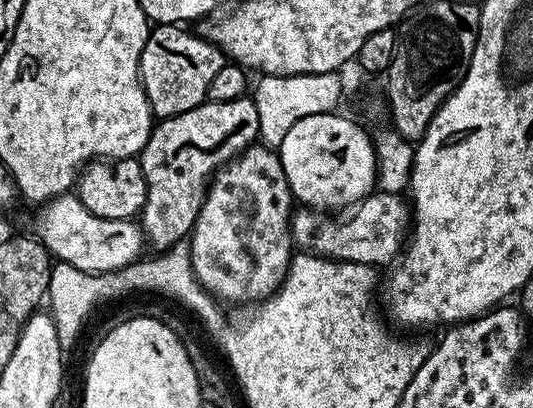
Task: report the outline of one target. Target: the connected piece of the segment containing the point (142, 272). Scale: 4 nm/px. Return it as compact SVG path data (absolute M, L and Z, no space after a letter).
M186 239L177 241L174 245L168 247L164 251L153 255L153 258L140 258L133 264L127 265L123 269L110 270L107 273L91 274L86 273L81 269L74 268L71 264L65 264L61 261L56 261L51 268L50 282L47 285L47 307L48 313L54 322L54 327L57 330L58 342L63 349L71 350L75 342L78 340L85 322L92 312L93 308L107 298L115 300L121 298L131 292L153 292L155 294L163 294L169 298L177 298L185 307L191 307L191 312L198 318L203 320L203 306L211 306L211 310L219 306L218 301L207 290L200 285L192 272L190 245Z

